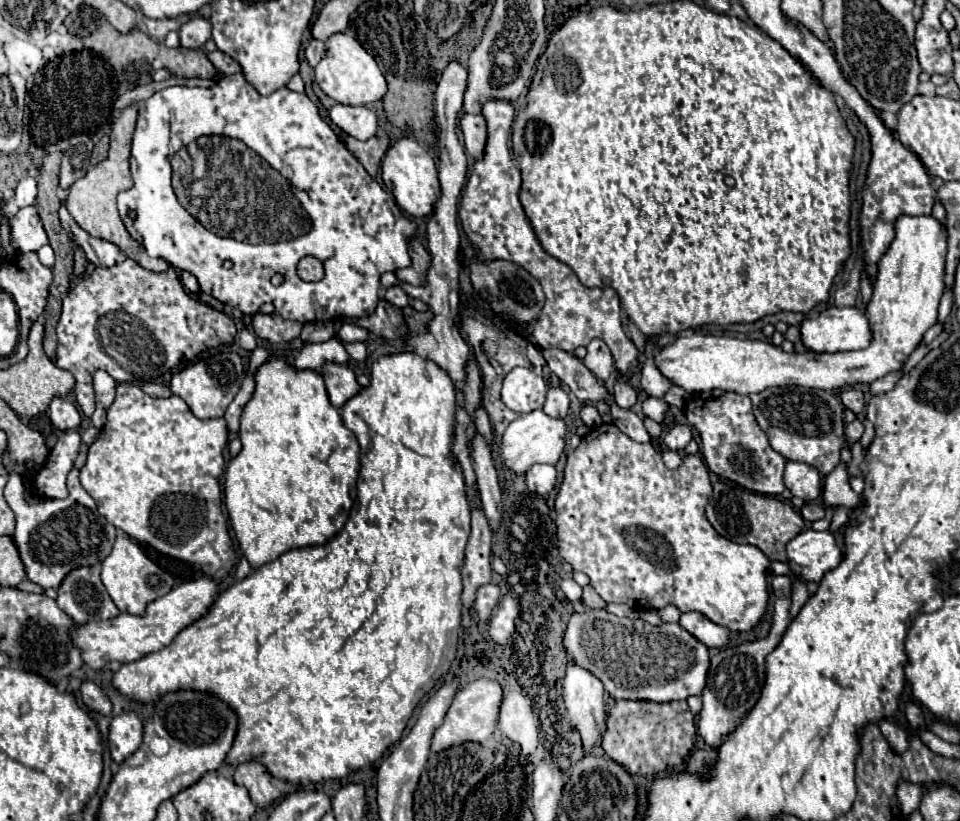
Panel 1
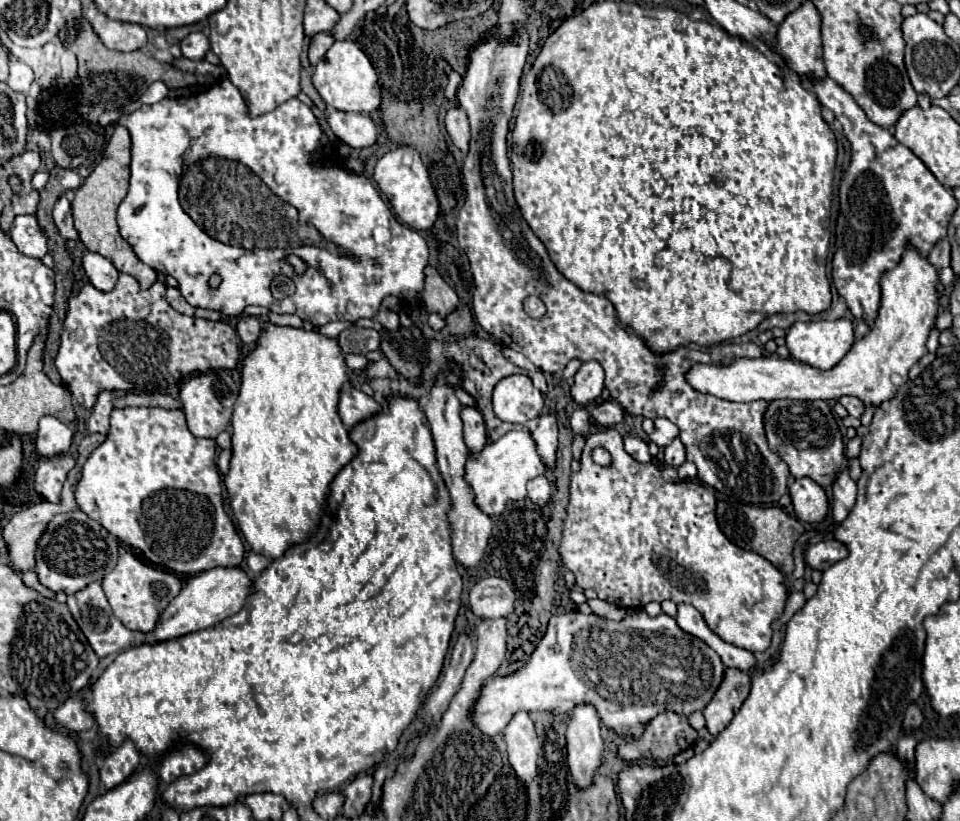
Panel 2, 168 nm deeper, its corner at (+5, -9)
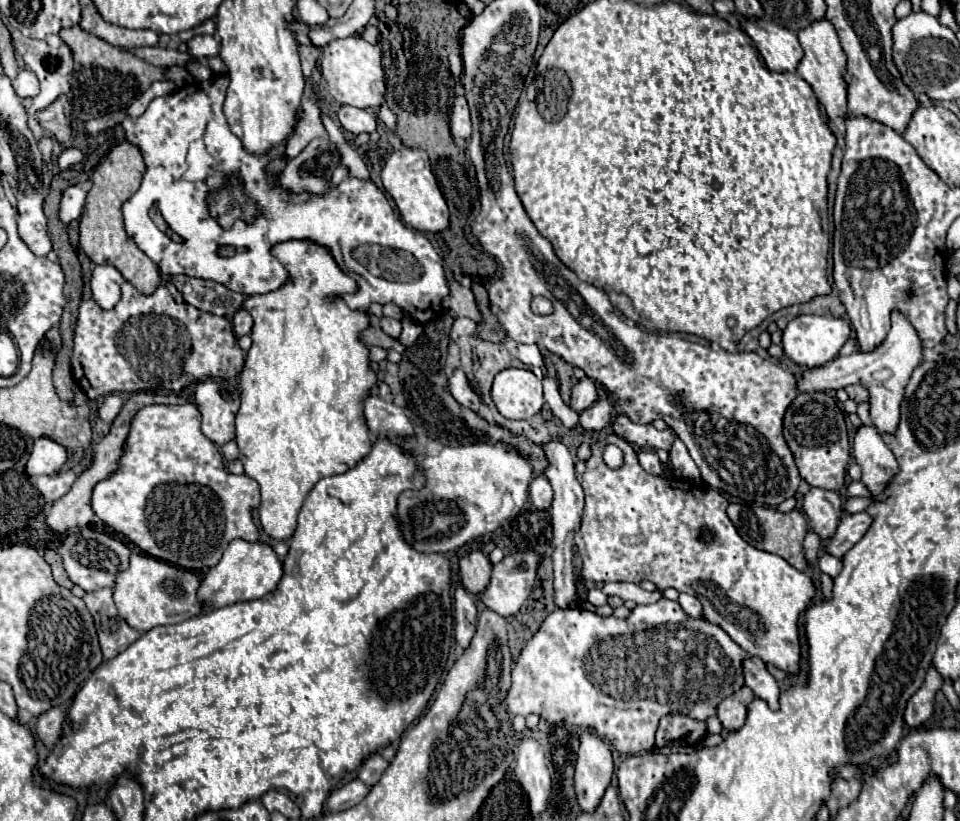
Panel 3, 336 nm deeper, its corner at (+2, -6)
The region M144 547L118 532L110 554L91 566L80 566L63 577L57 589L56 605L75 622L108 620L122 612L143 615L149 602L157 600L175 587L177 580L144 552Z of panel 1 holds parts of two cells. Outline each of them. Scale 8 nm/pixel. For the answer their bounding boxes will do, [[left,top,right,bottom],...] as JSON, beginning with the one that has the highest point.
[[100,532,177,615],[55,562,121,622]]

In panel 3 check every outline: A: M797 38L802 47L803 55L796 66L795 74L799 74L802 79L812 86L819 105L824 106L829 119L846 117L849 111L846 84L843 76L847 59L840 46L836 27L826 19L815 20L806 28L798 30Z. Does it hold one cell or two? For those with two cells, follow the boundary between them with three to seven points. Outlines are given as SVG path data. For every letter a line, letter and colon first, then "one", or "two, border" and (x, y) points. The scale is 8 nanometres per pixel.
A: one

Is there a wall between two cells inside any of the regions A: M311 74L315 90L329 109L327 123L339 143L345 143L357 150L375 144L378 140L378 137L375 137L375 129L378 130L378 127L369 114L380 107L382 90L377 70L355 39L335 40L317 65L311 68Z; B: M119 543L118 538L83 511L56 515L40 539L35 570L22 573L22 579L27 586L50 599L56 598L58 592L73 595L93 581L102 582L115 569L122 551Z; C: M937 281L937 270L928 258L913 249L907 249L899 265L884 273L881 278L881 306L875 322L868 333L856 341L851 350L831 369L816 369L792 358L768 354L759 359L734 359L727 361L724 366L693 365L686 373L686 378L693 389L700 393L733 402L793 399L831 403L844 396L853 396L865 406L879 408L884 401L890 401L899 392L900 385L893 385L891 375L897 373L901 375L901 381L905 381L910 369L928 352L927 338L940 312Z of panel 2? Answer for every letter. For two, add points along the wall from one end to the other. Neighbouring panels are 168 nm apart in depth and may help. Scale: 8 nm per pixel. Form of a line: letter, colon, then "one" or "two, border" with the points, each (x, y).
A: two, border (329, 109), (360, 112), (368, 115)
B: two, border (35, 570), (37, 577), (45, 585), (57, 592)
C: one

